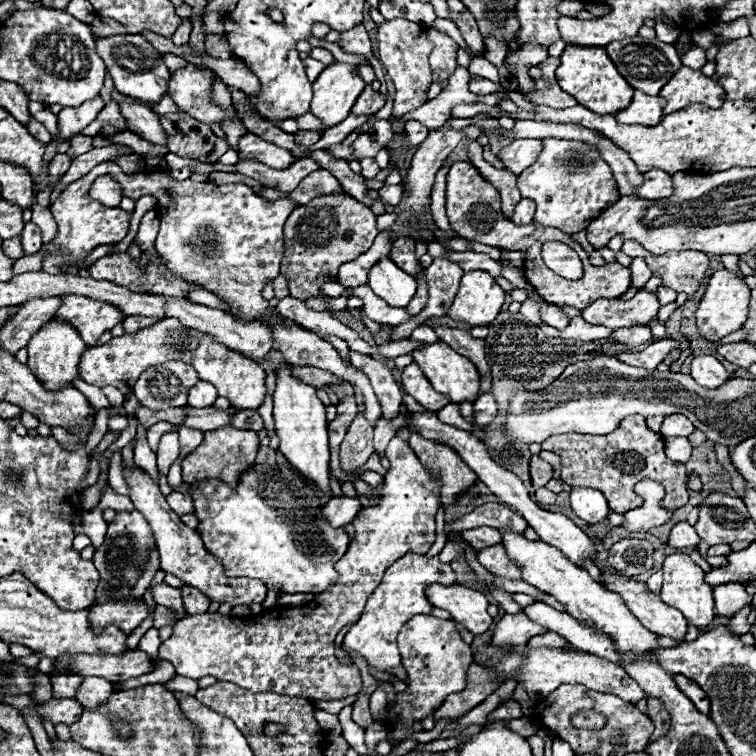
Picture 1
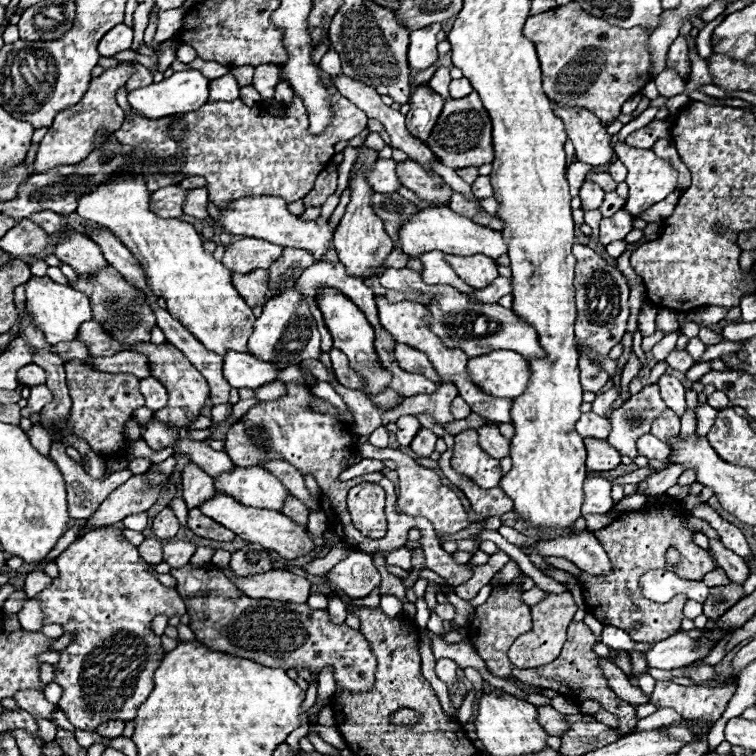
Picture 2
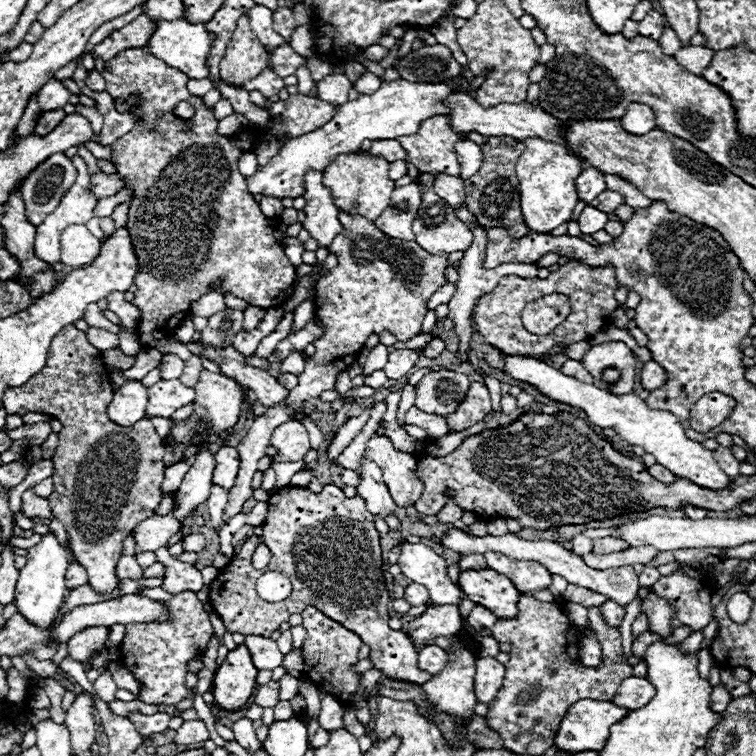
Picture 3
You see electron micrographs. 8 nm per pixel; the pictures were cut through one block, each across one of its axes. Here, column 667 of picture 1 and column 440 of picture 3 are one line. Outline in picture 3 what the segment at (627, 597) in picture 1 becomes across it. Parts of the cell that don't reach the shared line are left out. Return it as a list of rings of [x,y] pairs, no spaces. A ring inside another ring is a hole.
[[[432,604],[408,626],[414,646],[420,646],[428,638],[452,636],[462,628],[462,614],[456,604]]]

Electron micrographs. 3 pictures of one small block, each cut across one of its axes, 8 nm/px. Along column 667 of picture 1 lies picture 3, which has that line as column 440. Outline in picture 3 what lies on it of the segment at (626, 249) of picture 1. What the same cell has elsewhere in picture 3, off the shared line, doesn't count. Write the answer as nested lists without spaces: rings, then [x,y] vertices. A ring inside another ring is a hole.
[[[340,210],[338,218],[344,232],[340,232],[328,248],[338,256],[338,266],[318,280],[318,296],[314,302],[316,316],[326,326],[326,334],[314,342],[316,356],[306,362],[304,372],[298,376],[298,386],[290,390],[284,402],[270,408],[262,418],[256,418],[244,440],[236,446],[242,462],[230,490],[226,518],[238,514],[244,500],[252,496],[252,476],[258,472],[258,460],[264,456],[272,432],[280,424],[288,422],[292,412],[302,410],[310,398],[318,398],[322,392],[334,390],[336,374],[348,370],[348,366],[360,356],[360,348],[372,332],[390,330],[402,342],[416,336],[426,316],[426,302],[442,284],[446,284],[444,268],[448,264],[448,254],[436,256],[424,252],[416,242],[392,240],[364,216],[352,216],[350,212]]]

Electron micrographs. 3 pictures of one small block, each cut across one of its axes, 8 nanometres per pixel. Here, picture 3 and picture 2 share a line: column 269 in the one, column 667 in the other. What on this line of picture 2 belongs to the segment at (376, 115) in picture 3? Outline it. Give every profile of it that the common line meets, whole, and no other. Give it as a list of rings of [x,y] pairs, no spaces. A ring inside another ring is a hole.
[[[618,142],[614,146],[616,156],[624,162],[624,166],[628,168],[628,176],[626,176],[626,184],[628,184],[628,200],[624,210],[632,216],[640,216],[642,212],[646,212],[648,208],[652,208],[656,202],[664,200],[670,192],[676,190],[676,178],[678,172],[662,158],[658,158],[652,150],[640,150],[640,148],[632,148],[628,144]]]

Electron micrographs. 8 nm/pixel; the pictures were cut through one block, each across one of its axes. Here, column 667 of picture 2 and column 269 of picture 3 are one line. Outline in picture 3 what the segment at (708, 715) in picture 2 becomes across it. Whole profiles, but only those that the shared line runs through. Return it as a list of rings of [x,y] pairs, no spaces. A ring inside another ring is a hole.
[[[270,680],[264,686],[258,686],[254,692],[254,704],[262,706],[262,708],[272,708],[278,702],[278,682]]]

